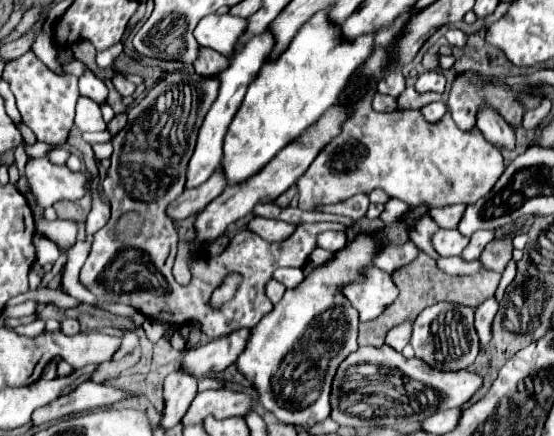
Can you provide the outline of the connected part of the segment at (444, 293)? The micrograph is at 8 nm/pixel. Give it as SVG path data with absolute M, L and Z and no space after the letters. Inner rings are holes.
M419 251L417 259L413 259L409 265L399 267L397 271L393 271L393 283L397 283L399 289L399 297L373 321L369 323L361 323L359 325L359 345L373 345L373 347L381 347L385 341L385 335L389 329L393 329L395 325L401 325L405 321L415 321L417 315L425 309L431 307L439 301L449 301L449 303L457 303L457 305L467 305L467 307L477 307L481 301L485 301L487 297L495 295L495 289L499 285L501 275L493 273L493 271L481 271L475 275L465 275L465 277L451 277L443 271L439 271L435 267L435 261L425 255L423 251Z

